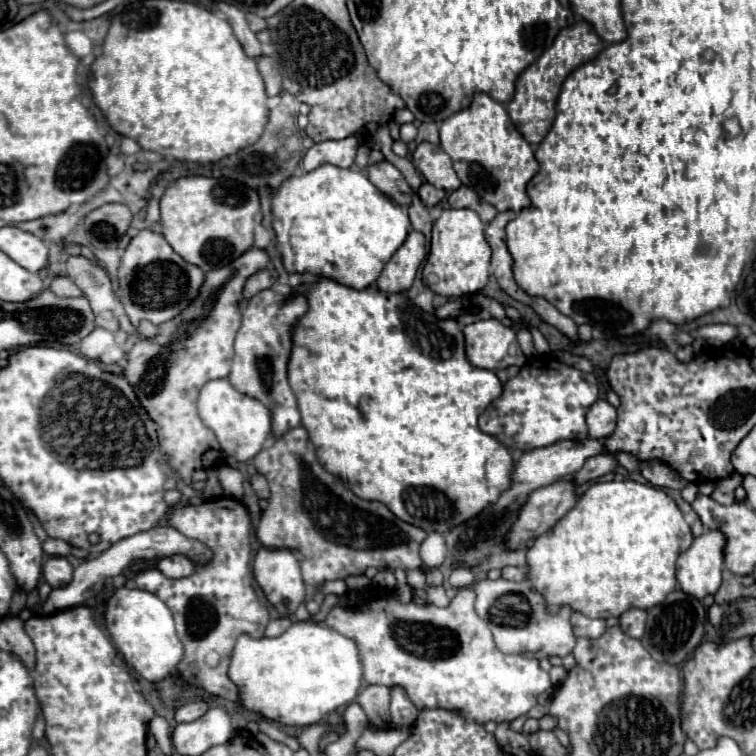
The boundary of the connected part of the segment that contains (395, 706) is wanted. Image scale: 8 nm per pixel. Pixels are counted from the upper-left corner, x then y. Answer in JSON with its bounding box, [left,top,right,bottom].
[390,685,418,727]

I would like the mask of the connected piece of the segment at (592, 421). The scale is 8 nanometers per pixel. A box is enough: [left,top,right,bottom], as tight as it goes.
[586,399,616,439]

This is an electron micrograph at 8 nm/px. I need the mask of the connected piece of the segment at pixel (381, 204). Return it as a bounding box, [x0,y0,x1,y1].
[254,135,410,291]

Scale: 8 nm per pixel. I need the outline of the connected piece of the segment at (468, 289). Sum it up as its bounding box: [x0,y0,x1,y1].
[424,209,490,297]

